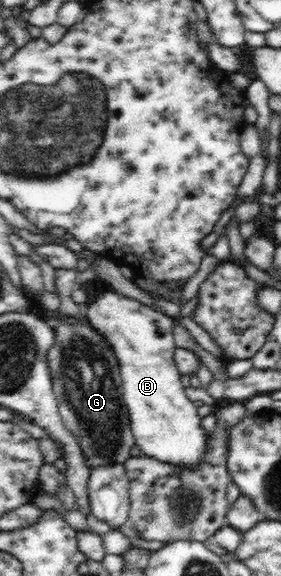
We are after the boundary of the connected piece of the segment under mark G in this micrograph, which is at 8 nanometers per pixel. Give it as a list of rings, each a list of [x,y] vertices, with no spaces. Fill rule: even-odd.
[[[61,315],[49,322],[57,331],[57,337],[47,353],[47,362],[61,420],[69,432],[79,439],[91,468],[124,464],[131,457],[131,448],[136,442],[130,431],[129,411],[122,395],[118,359],[107,340],[87,321],[69,326],[57,322],[59,318]]]

